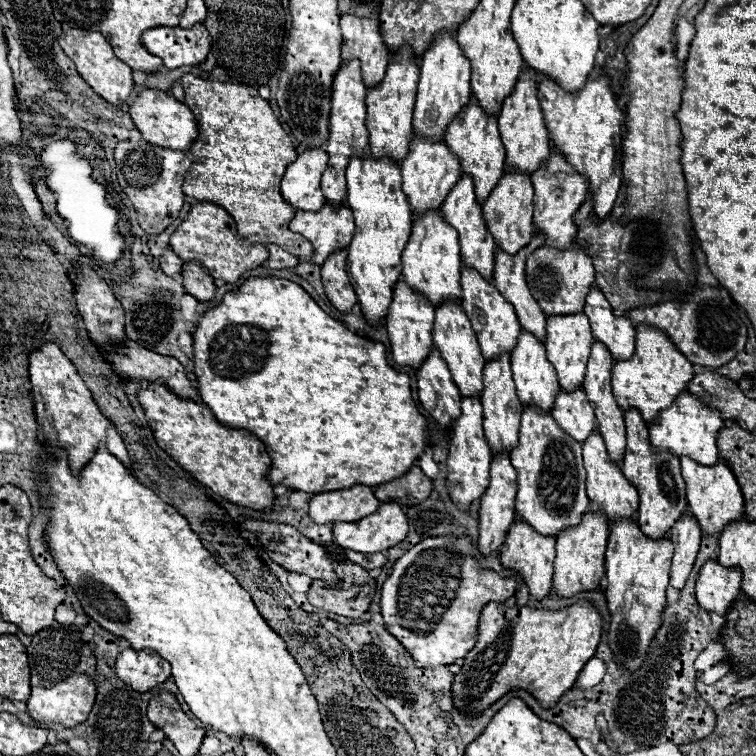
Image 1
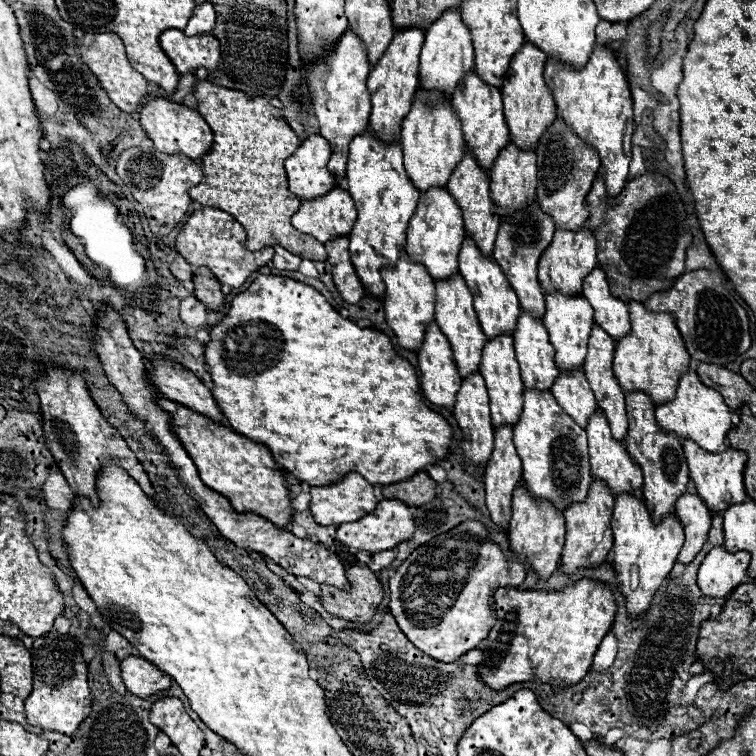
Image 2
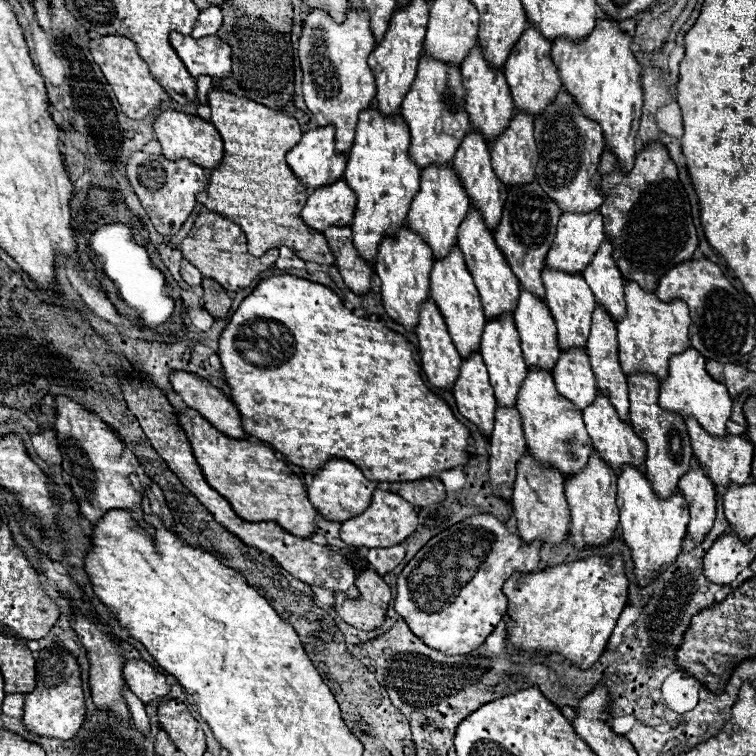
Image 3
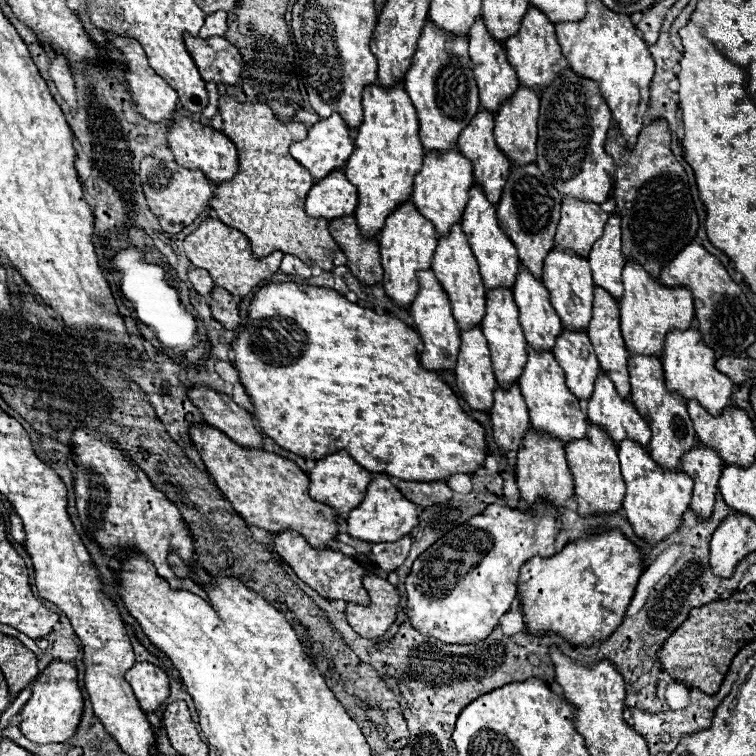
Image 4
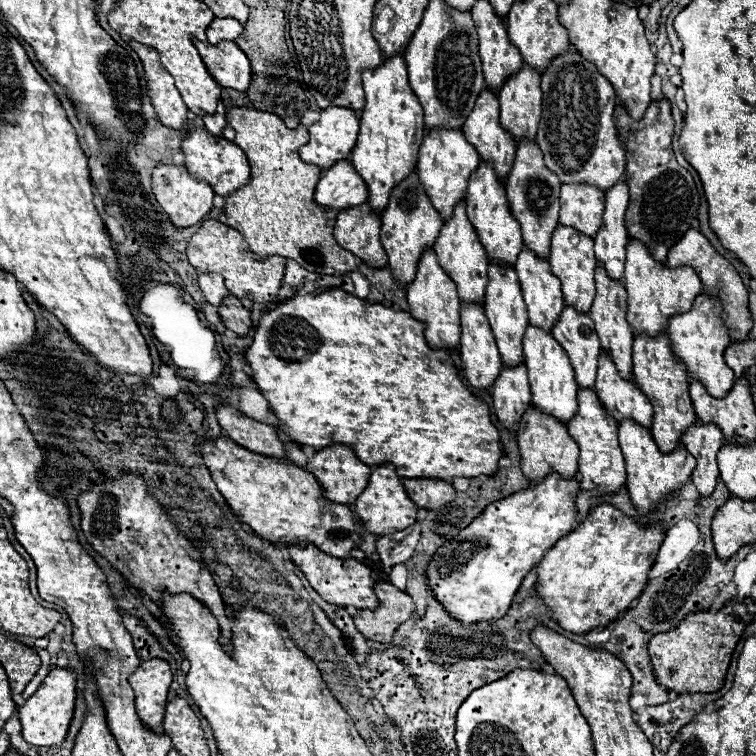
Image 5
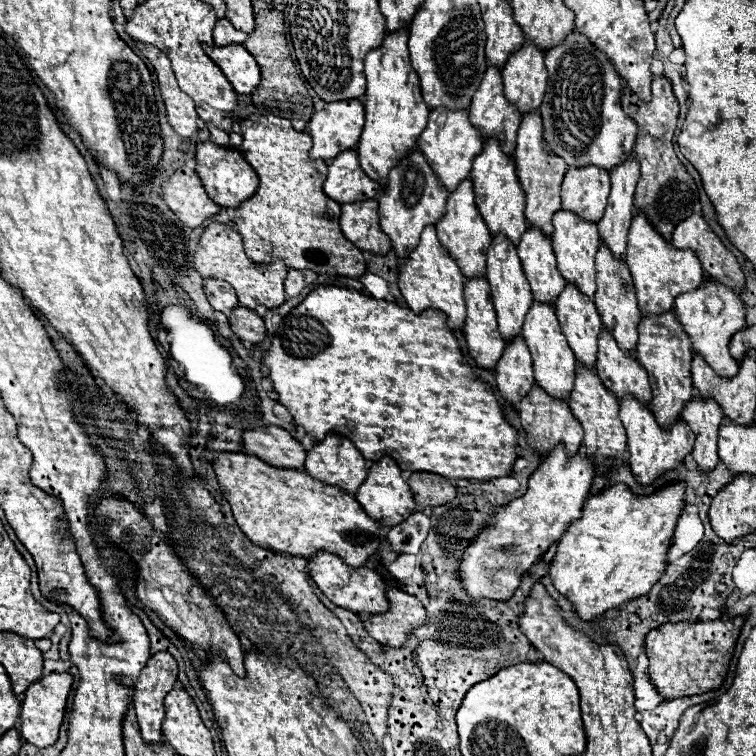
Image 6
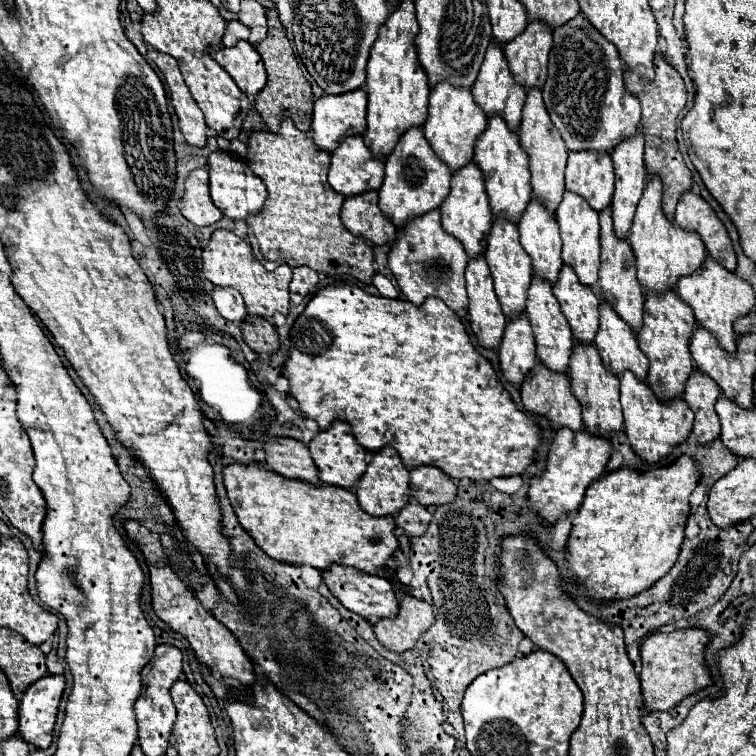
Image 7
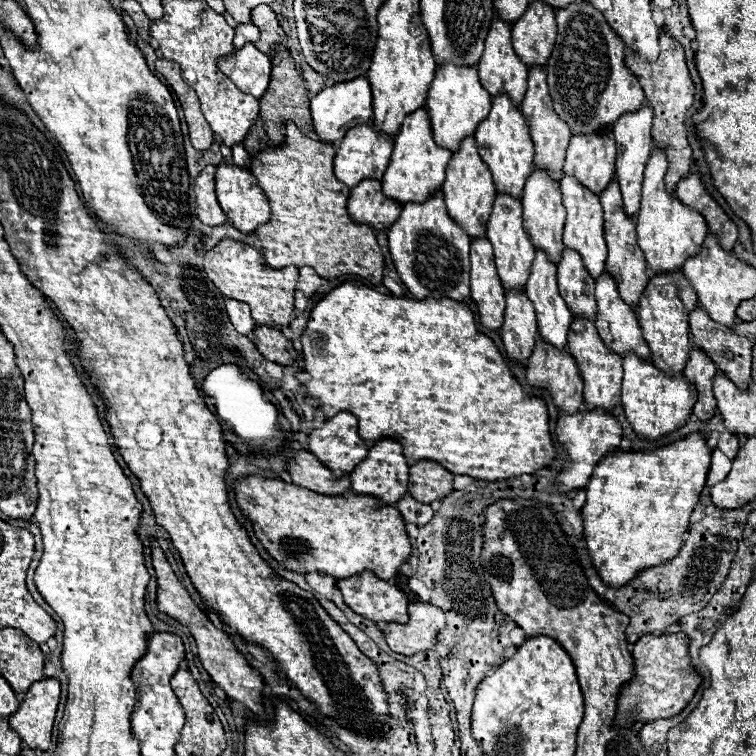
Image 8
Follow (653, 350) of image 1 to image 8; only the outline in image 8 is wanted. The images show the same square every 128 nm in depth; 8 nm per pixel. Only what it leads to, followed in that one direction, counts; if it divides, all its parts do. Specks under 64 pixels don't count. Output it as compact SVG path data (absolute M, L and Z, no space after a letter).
M652 150L652 156L646 164L644 186L642 186L642 206L636 216L636 236L638 246L646 256L646 264L650 274L660 272L676 272L682 264L700 252L700 246L708 234L708 226L704 218L682 206L676 196L670 196L664 188L664 172L666 172L666 156L662 150Z

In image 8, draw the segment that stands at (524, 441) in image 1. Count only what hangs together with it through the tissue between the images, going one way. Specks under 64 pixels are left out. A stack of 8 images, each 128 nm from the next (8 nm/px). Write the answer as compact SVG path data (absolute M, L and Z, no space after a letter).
M540 250L536 252L536 260L532 264L532 274L528 278L528 284L526 284L524 292L530 298L530 302L534 304L534 312L536 312L536 320L538 320L538 334L542 336L542 340L552 344L558 350L566 350L566 334L568 334L568 328L570 328L574 318L572 318L572 312L568 310L566 302L558 294L556 264L548 262L548 256Z

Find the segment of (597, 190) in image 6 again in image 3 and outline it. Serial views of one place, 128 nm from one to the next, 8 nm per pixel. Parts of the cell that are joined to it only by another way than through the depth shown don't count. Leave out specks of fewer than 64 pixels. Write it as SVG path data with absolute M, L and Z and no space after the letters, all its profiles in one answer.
M598 212L562 214L546 266L566 274L580 274L604 242L604 226Z

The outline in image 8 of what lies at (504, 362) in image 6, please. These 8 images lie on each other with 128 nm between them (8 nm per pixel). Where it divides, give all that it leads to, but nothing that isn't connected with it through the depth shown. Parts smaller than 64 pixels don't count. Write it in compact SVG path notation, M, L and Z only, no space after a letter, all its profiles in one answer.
M506 292L506 314L500 330L508 362L526 364L538 336L534 306L524 292Z

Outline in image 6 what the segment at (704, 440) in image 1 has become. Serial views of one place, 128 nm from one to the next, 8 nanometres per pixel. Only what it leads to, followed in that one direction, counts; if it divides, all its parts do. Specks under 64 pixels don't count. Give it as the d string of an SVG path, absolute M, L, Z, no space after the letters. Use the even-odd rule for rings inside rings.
M708 280L700 288L680 294L674 302L674 314L676 314L676 320L682 324L682 330L688 334L694 354L700 354L708 362L708 366L712 366L712 370L722 378L732 378L734 374L738 374L738 362L734 358L730 358L730 352L728 352L732 334L736 334L740 328L744 328L744 304L738 294L734 294L732 290L728 290L726 286L722 286L718 282ZM708 294L718 294L724 302L724 308L720 310L718 316L710 316L704 310L704 300Z

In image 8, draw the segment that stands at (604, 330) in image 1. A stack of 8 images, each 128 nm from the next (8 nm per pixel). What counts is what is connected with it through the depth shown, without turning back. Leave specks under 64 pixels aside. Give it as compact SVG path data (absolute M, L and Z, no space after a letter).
M648 104L640 106L640 110L622 116L616 126L612 128L614 138L616 138L616 148L618 148L618 158L616 158L616 178L620 184L620 192L622 192L622 200L624 200L624 212L626 216L636 216L638 208L640 208L640 190L642 190L642 174L644 174L644 166L650 158L652 152L652 136L650 136L650 128L652 128L652 108Z

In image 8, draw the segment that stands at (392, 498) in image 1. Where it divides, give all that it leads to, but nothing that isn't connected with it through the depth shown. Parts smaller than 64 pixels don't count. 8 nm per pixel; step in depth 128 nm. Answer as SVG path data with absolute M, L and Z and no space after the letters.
M420 460L410 468L408 493L418 502L430 504L435 500L446 498L454 490L452 480L454 476L448 470L444 470L438 462Z

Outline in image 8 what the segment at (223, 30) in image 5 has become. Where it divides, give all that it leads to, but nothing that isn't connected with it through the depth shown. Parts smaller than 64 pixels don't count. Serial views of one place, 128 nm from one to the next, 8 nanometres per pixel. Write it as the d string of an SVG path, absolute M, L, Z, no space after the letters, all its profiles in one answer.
M238 24L234 28L234 46L244 46L244 42L254 42L254 38L258 38L260 32L254 24Z

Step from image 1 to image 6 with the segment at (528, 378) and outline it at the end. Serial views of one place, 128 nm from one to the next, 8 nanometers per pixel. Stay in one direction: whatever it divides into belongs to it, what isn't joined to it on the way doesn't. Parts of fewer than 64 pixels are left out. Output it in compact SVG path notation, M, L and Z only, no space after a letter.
M528 228L518 244L518 256L524 274L530 282L532 296L536 302L554 306L560 290L564 290L566 280L556 268L556 258L552 252L552 242L540 230Z

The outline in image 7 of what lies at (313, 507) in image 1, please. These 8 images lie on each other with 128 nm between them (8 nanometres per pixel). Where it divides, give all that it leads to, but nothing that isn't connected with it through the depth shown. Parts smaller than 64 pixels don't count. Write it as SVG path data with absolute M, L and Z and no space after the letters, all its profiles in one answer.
M336 420L332 422L332 426L320 434L316 434L316 438L308 444L312 460L318 468L318 478L324 484L330 486L338 486L338 488L352 488L360 476L364 474L366 466L368 466L368 452L354 440L352 430L348 424Z

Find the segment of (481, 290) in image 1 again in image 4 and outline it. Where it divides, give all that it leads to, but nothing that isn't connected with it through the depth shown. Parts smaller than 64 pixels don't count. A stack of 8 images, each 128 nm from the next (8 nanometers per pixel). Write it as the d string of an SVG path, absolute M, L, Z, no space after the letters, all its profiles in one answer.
M474 184L470 188L470 200L466 204L464 216L462 216L462 232L468 238L468 244L472 248L472 254L476 256L478 268L480 268L480 276L484 282L486 292L496 290L496 288L508 288L512 290L514 282L516 282L516 274L518 274L518 254L514 244L510 242L510 238L500 230L498 220L496 220L496 208L492 204L488 204L482 188L478 184Z

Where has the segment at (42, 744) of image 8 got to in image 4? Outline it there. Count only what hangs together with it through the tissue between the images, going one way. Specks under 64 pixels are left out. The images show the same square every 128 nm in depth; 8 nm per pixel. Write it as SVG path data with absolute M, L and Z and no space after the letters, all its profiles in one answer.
M52 660L36 678L32 696L20 710L22 734L36 742L36 744L50 744L50 742L66 742L76 734L76 728L82 718L82 692L78 688L78 672L72 662Z

